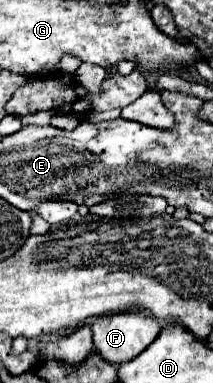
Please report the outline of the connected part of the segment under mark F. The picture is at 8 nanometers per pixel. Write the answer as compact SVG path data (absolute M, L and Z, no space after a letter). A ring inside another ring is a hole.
M121 313L121 315L105 315L95 319L91 329L93 329L95 351L101 355L101 359L119 365L143 353L159 335L161 325L151 315L145 315L145 313Z

